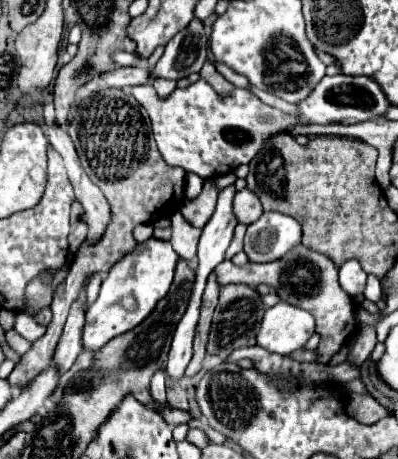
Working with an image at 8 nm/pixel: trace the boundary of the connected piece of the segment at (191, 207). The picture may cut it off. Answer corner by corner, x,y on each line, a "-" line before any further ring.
206,180
204,190
200,192
200,196
196,200
184,200
180,214
186,218
188,224
202,228
210,220
210,216
216,208
216,196
218,196
218,192
216,192
212,180

